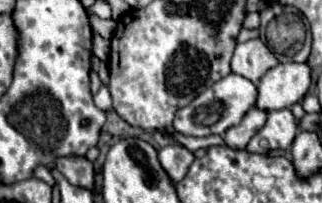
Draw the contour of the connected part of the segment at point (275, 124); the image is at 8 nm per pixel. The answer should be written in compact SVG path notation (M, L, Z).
M289 109L271 111L263 129L249 141L247 151L253 153L269 153L269 151L285 151L289 143L293 143L297 135L297 121Z

